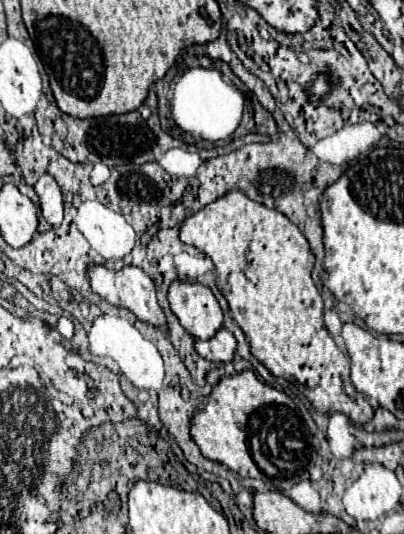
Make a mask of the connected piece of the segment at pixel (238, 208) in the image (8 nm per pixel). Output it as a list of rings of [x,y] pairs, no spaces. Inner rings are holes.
[[[231,191],[195,215],[187,217],[181,225],[181,241],[201,249],[207,257],[213,259],[217,287],[227,299],[233,319],[243,329],[251,345],[251,353],[275,377],[301,383],[305,387],[305,397],[319,413],[343,413],[355,425],[365,425],[373,419],[373,407],[369,401],[349,391],[349,357],[335,345],[323,323],[323,299],[311,279],[315,255],[311,253],[305,235],[295,223],[291,223],[281,211],[255,203],[241,191]]]

